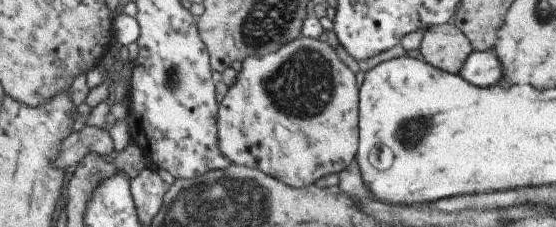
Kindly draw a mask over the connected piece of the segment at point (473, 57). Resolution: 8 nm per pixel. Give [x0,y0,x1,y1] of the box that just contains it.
[458,50,503,87]

